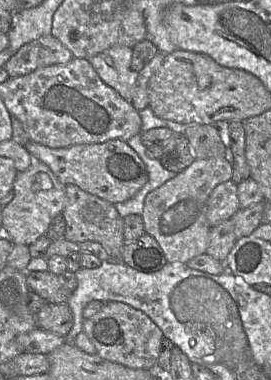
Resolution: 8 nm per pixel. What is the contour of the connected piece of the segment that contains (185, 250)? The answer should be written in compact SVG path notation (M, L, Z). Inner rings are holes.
M225 157L195 159L182 172L147 194L142 213L145 233L159 243L169 263L186 264L206 253L211 231L206 216L208 199L214 188L232 179L232 175L233 165Z

